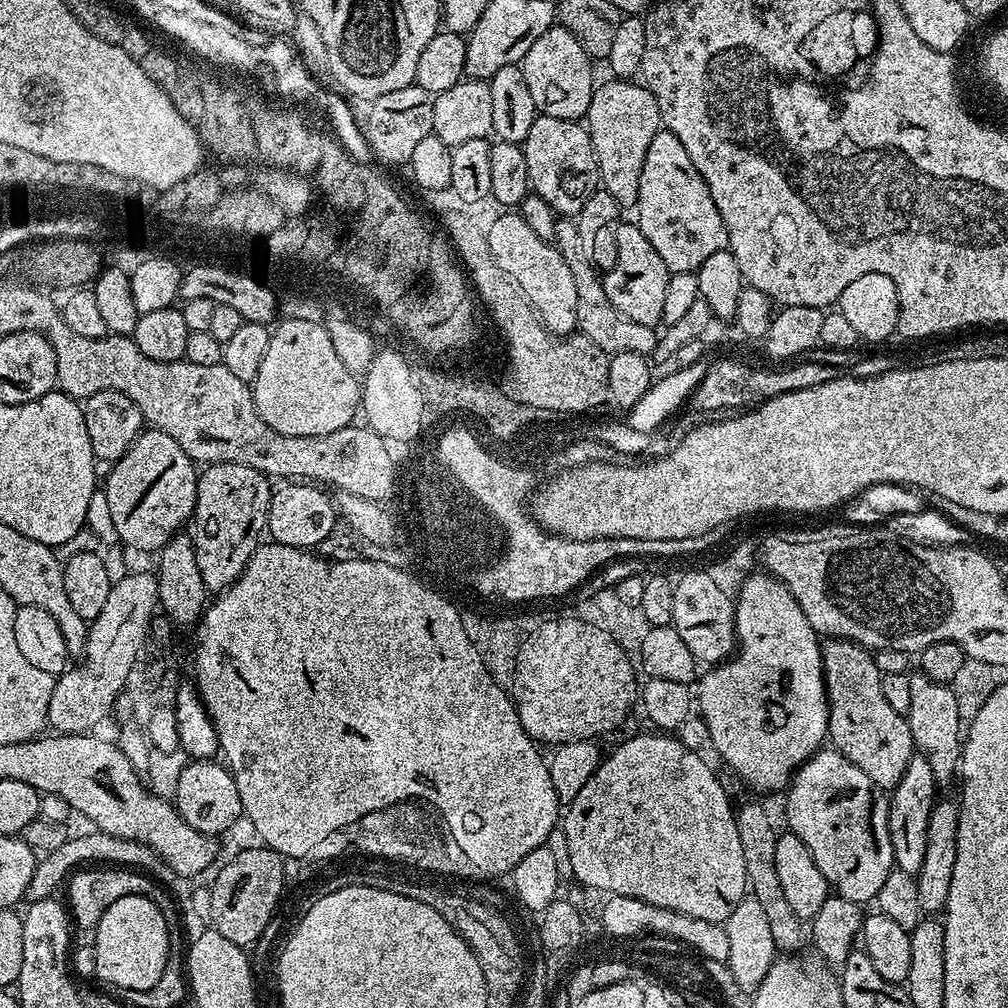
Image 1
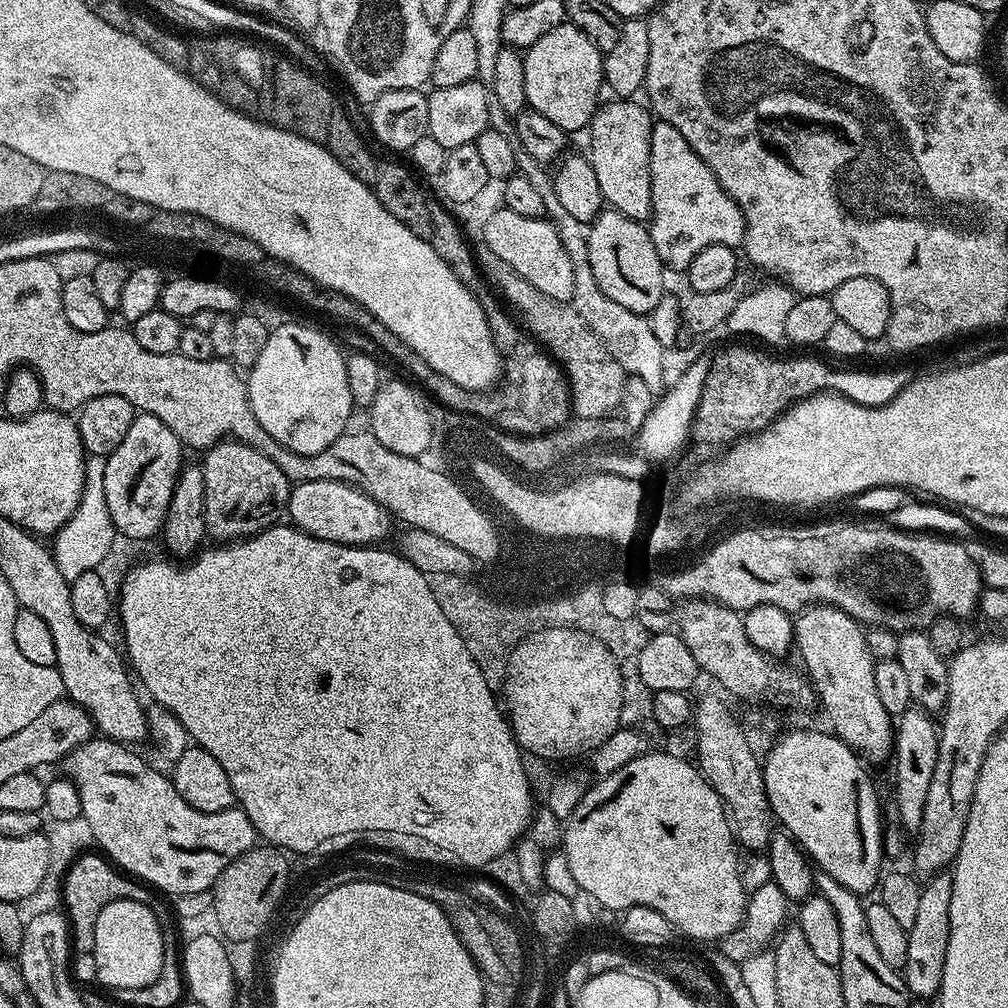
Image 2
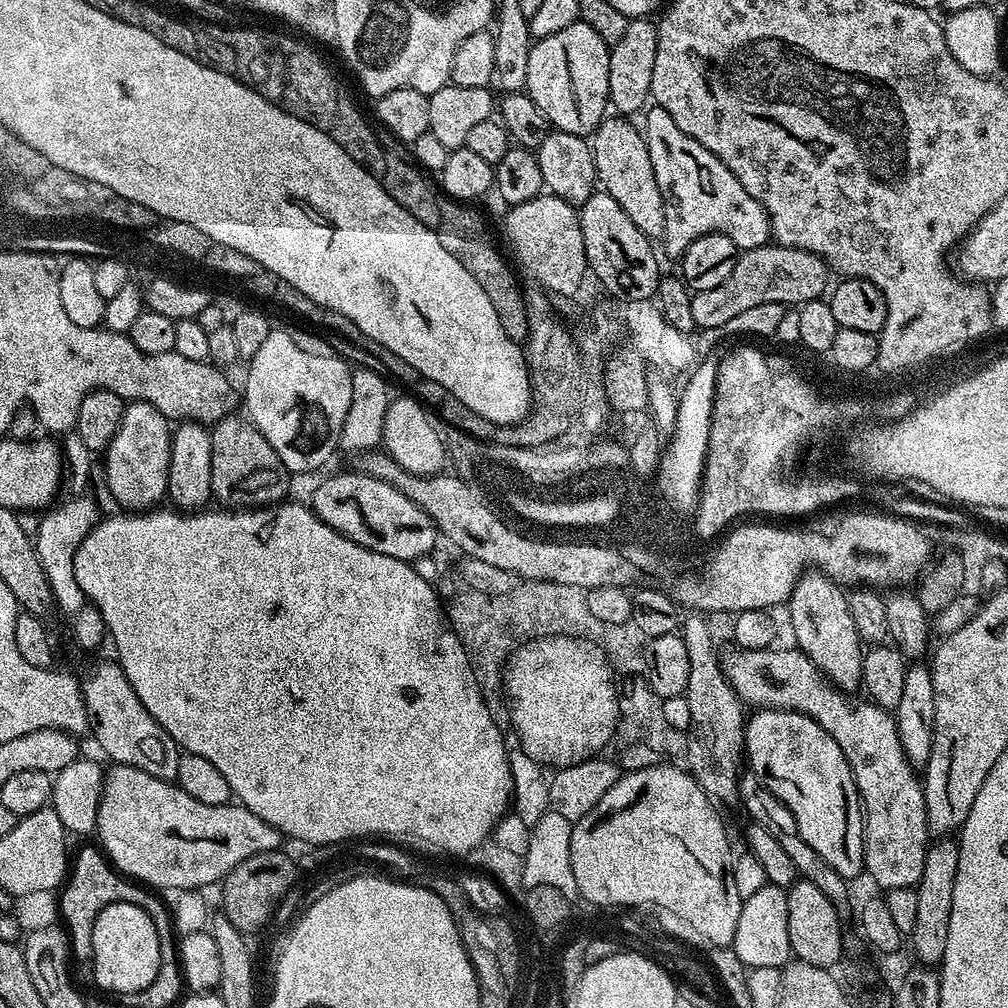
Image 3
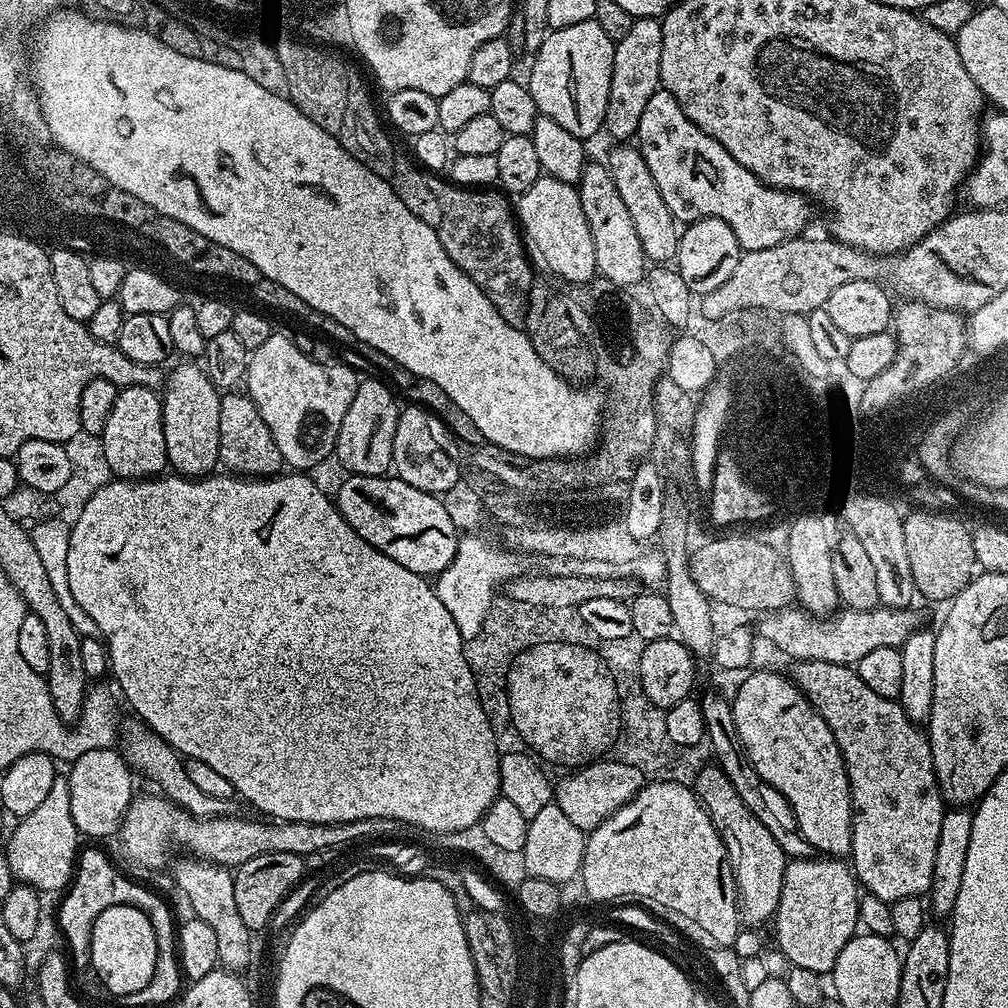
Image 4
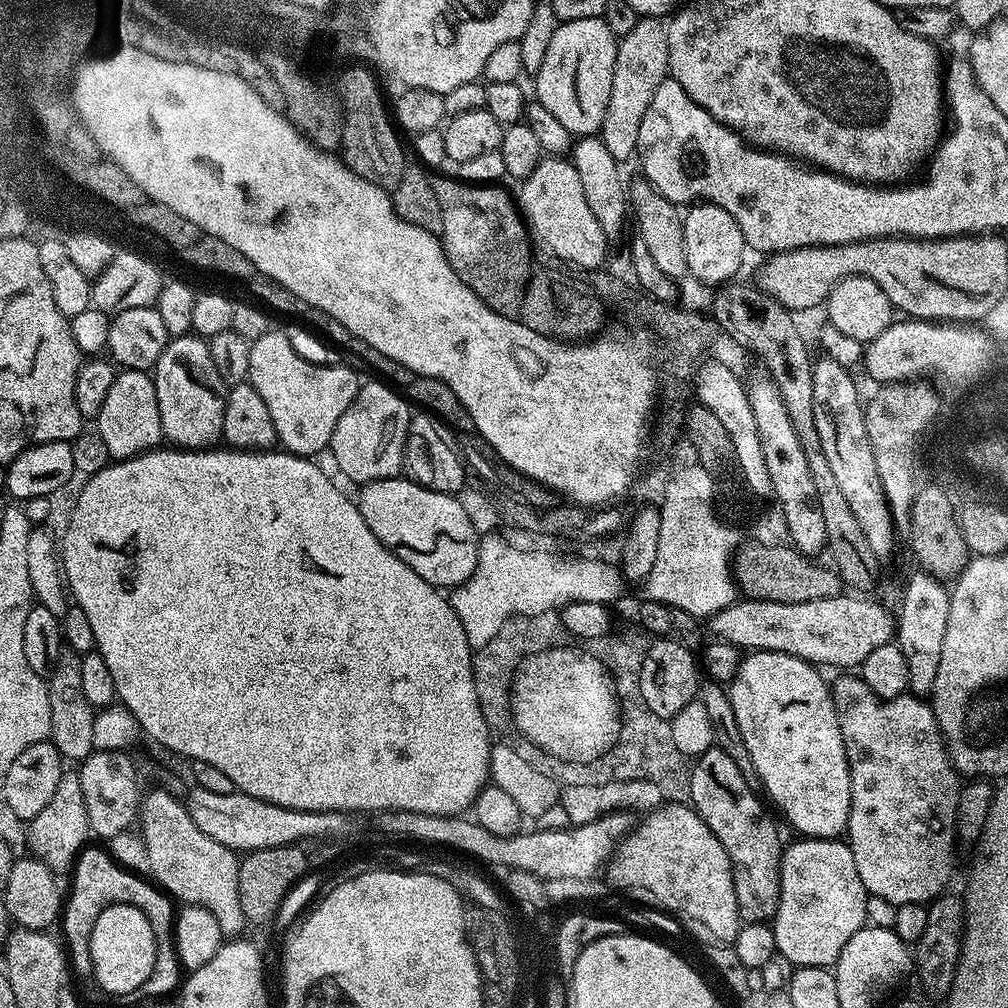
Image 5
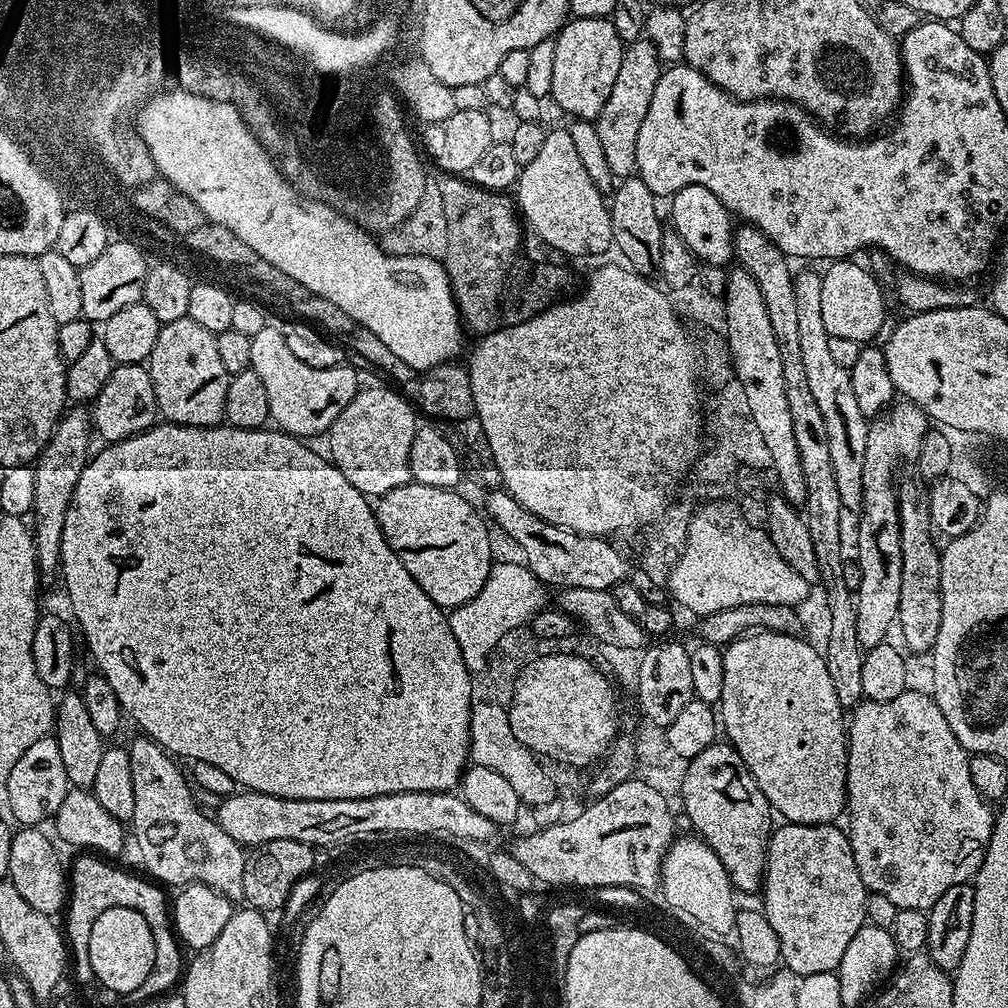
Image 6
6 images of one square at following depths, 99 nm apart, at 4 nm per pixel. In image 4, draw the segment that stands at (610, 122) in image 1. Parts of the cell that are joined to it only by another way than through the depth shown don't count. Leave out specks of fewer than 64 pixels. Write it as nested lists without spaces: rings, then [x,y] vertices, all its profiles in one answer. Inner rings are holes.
[[[616,146],[606,157],[606,163],[614,178],[614,186],[618,186],[622,203],[626,205],[626,210],[634,222],[634,230],[638,230],[638,242],[642,242],[645,257],[660,266],[675,261],[681,229],[674,214],[670,214],[670,206],[666,206],[662,190],[658,190],[654,177],[650,174],[650,166],[646,166],[639,147]]]

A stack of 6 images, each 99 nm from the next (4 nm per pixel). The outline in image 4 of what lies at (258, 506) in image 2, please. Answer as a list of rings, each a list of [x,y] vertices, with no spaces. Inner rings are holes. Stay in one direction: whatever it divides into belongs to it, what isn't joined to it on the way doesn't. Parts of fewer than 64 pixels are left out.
[[[228,390],[221,395],[218,410],[218,446],[220,464],[228,467],[225,469],[237,476],[267,478],[285,471],[286,465],[278,450],[278,442],[274,442],[274,434],[270,434],[270,426],[266,426],[262,414],[258,414],[258,406],[251,396],[243,391]]]

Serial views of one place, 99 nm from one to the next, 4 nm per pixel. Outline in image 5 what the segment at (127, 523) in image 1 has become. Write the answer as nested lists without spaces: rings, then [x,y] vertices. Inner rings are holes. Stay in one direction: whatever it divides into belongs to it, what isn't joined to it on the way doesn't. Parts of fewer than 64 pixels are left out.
[[[133,368],[117,371],[114,386],[110,386],[110,394],[106,394],[106,402],[102,402],[102,410],[95,416],[94,424],[95,431],[100,434],[113,461],[128,460],[161,447],[164,431],[152,376]]]

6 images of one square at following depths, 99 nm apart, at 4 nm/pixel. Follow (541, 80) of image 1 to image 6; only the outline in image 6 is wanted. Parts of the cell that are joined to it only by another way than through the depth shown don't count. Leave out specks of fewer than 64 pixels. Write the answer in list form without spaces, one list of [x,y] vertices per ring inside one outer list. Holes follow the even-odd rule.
[[[572,18],[565,23],[564,27],[556,33],[554,37],[556,45],[554,46],[554,82],[552,83],[551,103],[554,102],[564,112],[569,112],[569,117],[577,120],[595,121],[596,115],[602,110],[602,106],[606,106],[606,98],[610,98],[610,90],[614,90],[614,81],[618,79],[618,70],[622,67],[622,54],[626,47],[625,41],[618,38],[618,30],[614,30],[611,19],[605,18]]]

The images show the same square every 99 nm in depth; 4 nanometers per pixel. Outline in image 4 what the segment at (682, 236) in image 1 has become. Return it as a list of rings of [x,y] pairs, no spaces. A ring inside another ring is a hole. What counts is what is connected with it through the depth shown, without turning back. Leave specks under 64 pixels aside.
[[[663,86],[650,97],[642,122],[638,122],[635,139],[658,190],[662,190],[666,206],[670,206],[670,214],[681,225],[702,218],[722,218],[734,230],[734,238],[738,238],[744,252],[778,246],[778,242],[792,240],[805,231],[812,216],[809,197],[789,192],[787,188],[769,188],[746,170],[742,162],[734,162],[730,150],[694,126],[682,106],[678,106],[678,98]]]

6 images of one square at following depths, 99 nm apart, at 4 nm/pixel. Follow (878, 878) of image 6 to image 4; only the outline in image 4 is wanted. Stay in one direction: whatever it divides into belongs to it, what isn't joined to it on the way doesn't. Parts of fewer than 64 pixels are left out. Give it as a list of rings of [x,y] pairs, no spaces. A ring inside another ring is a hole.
[[[801,660],[795,665],[794,683],[798,685],[818,714],[830,726],[848,771],[852,795],[852,850],[850,867],[863,891],[889,902],[911,896],[923,897],[931,889],[934,858],[938,854],[938,834],[946,811],[944,795],[936,781],[932,747],[928,733],[902,710],[899,699],[874,694],[856,673],[855,667],[834,662]]]

